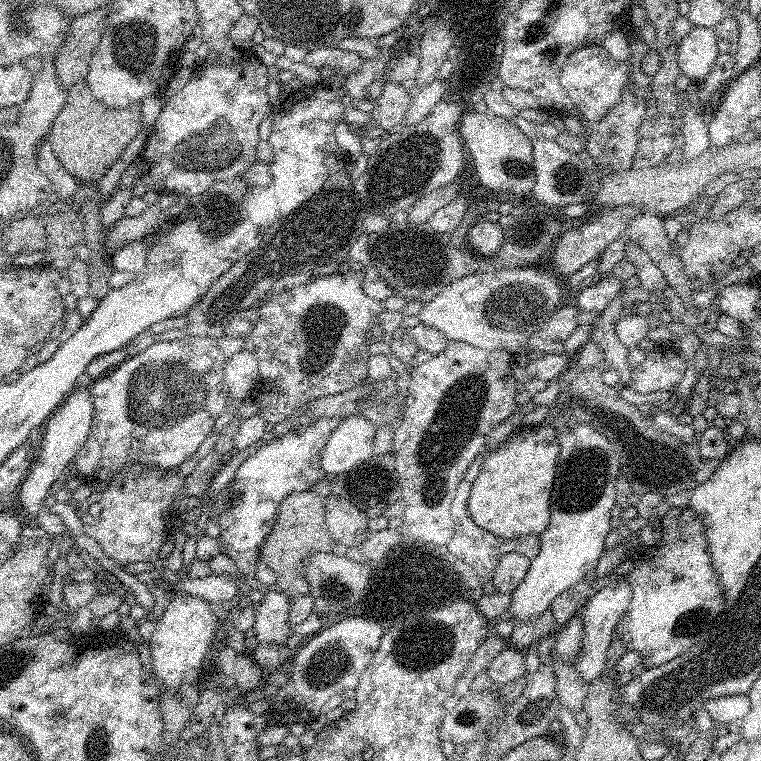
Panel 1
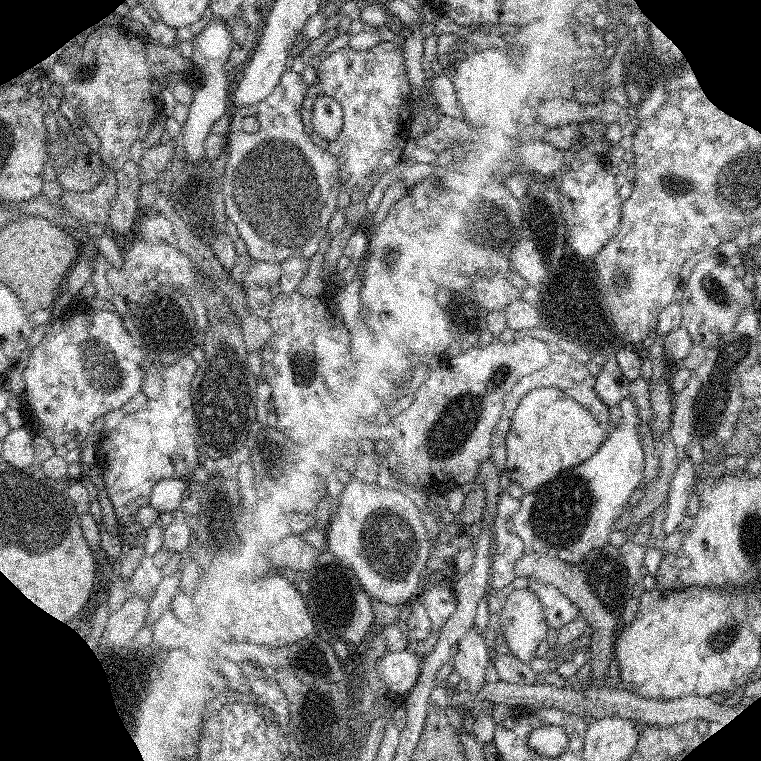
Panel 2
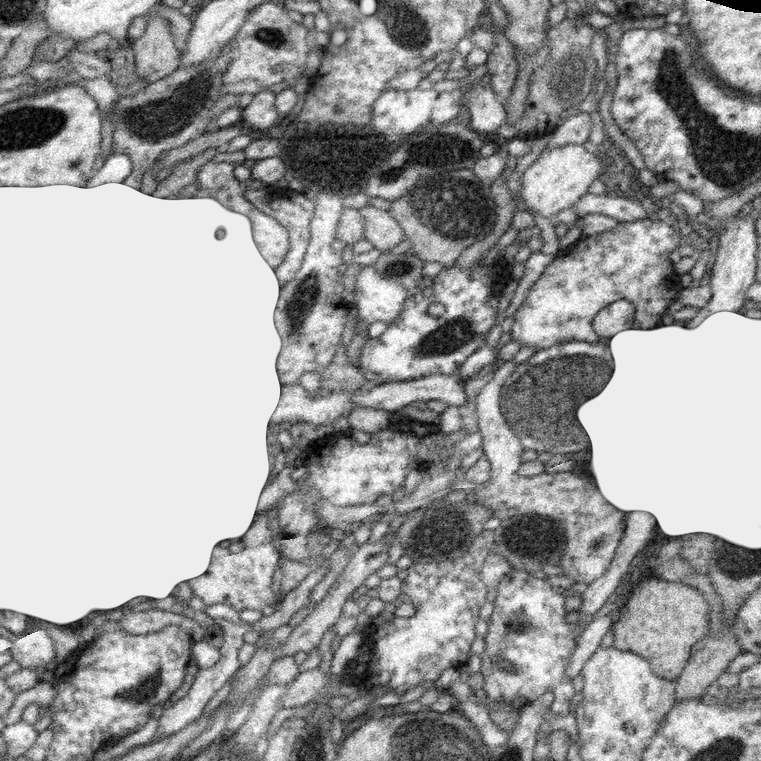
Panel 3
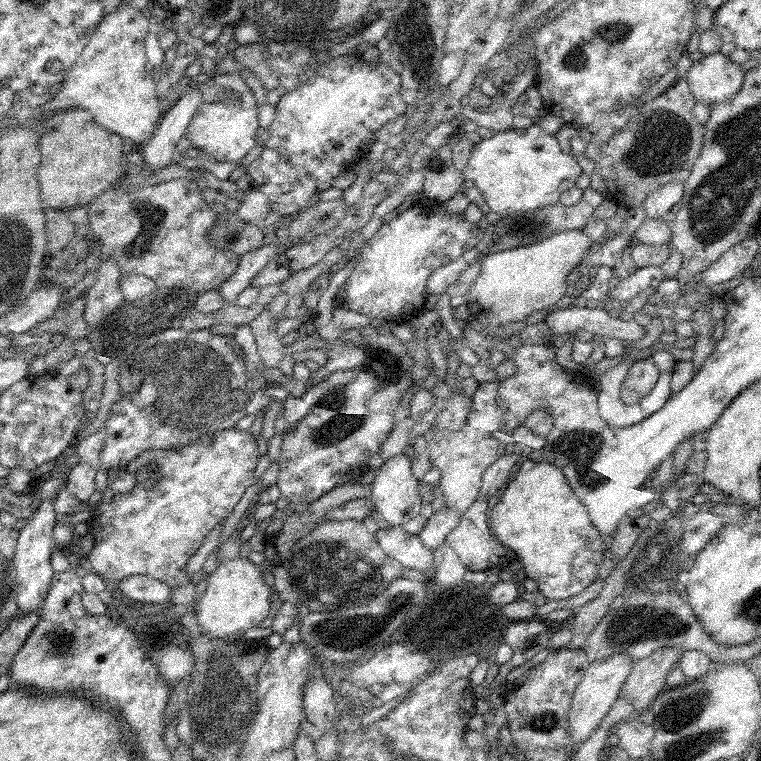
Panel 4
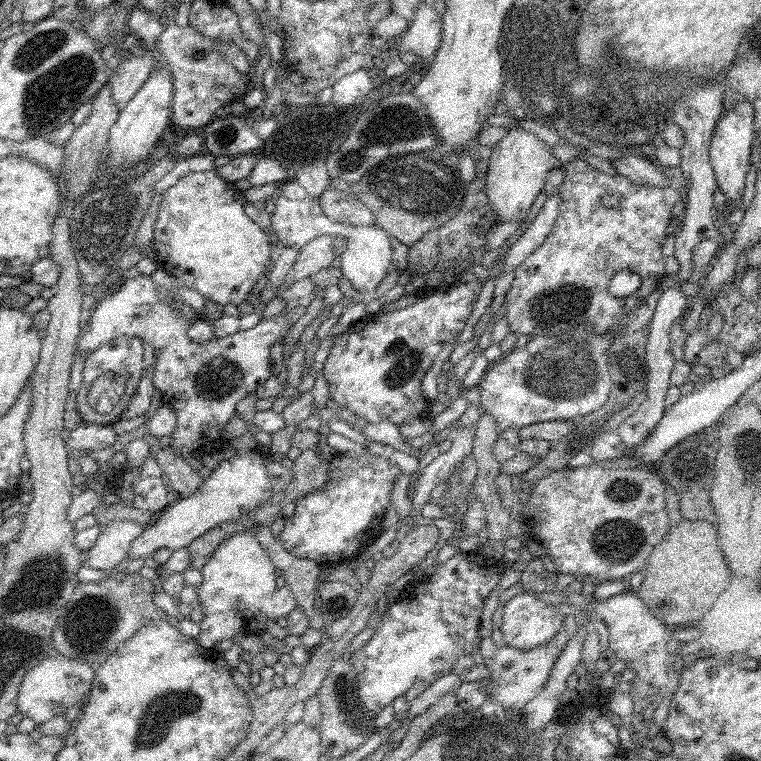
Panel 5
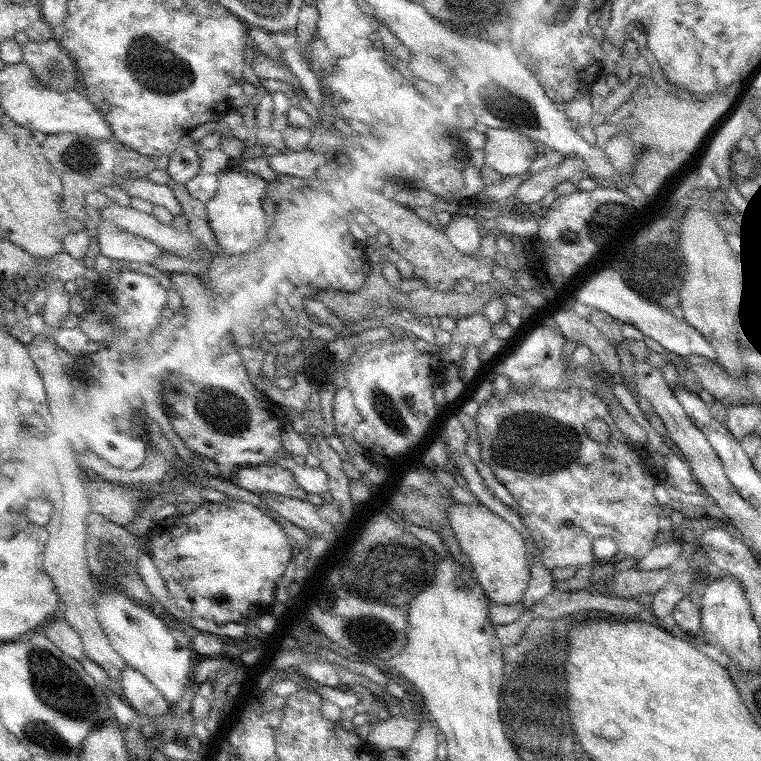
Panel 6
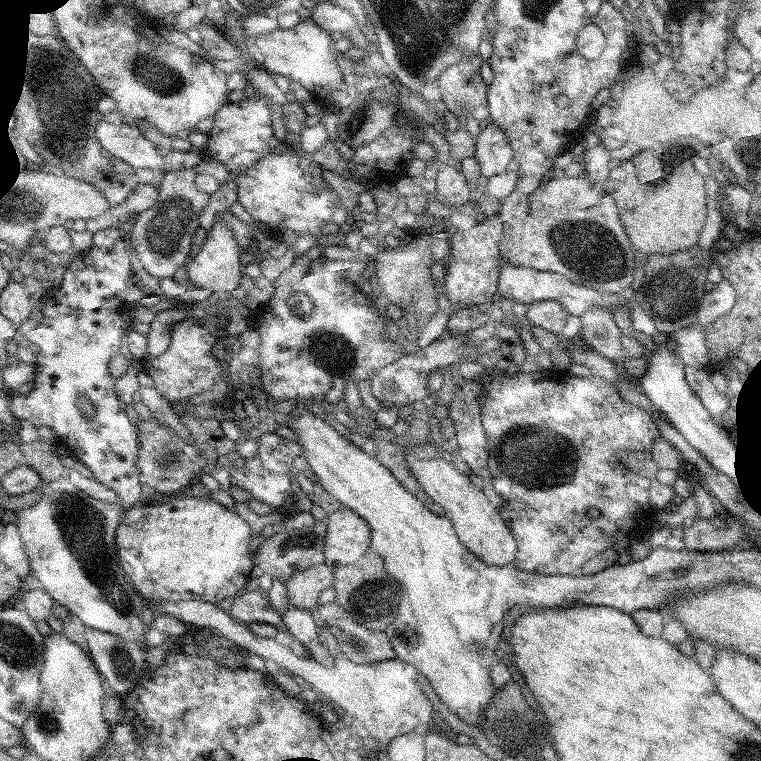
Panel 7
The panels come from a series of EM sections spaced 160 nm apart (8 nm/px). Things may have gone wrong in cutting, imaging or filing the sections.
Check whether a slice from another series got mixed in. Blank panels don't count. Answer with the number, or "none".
none

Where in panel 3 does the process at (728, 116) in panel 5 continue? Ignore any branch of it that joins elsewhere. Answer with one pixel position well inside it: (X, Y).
(732, 272)

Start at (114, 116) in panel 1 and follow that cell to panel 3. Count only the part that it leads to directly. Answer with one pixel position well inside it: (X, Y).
(661, 620)

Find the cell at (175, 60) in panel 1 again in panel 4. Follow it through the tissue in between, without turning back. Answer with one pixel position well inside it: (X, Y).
(108, 80)

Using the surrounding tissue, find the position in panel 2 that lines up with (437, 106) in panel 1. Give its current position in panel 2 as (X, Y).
(186, 571)

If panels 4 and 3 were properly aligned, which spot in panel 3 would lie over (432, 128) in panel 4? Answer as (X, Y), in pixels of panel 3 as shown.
(307, 615)

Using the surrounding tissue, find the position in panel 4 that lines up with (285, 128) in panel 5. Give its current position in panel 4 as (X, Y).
(473, 642)

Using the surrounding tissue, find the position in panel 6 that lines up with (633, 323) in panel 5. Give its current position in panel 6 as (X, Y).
(612, 416)

